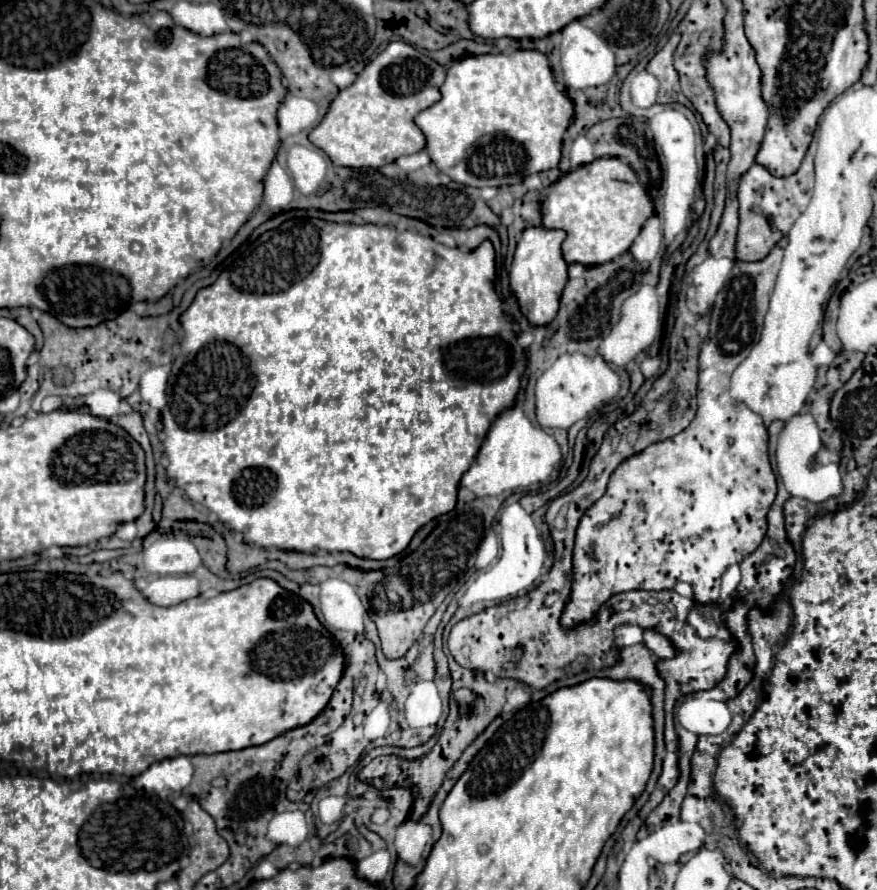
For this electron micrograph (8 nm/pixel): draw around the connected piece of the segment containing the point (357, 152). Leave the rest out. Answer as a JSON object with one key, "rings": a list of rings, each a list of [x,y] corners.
{"rings":[[[393,41],[359,73],[357,81],[351,87],[339,91],[323,121],[309,133],[309,139],[313,145],[323,149],[335,165],[343,165],[343,167],[377,169],[397,161],[399,157],[419,153],[421,149],[425,149],[427,141],[423,137],[423,131],[415,125],[413,119],[419,111],[431,107],[441,99],[441,85],[445,77],[447,71],[443,65],[439,65],[437,61],[433,61],[431,57],[417,51],[413,45],[405,41]]]}

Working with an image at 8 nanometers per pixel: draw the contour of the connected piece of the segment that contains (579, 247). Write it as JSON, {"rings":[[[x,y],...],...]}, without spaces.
{"rings":[[[601,157],[593,163],[583,165],[577,171],[565,173],[551,189],[547,199],[543,201],[543,225],[549,229],[563,229],[567,237],[563,241],[563,257],[567,263],[583,263],[583,265],[601,265],[613,261],[615,257],[627,253],[645,221],[655,215],[653,201],[645,187],[637,181],[631,165],[617,157]]]}

